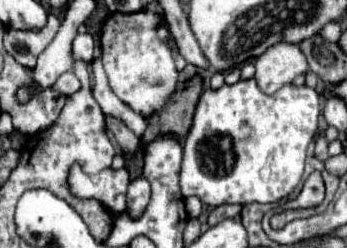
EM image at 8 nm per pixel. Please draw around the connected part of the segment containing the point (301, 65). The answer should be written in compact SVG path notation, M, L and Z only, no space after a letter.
M277 43L269 47L255 63L255 81L267 95L289 85L297 75L307 73L307 59L299 45Z

